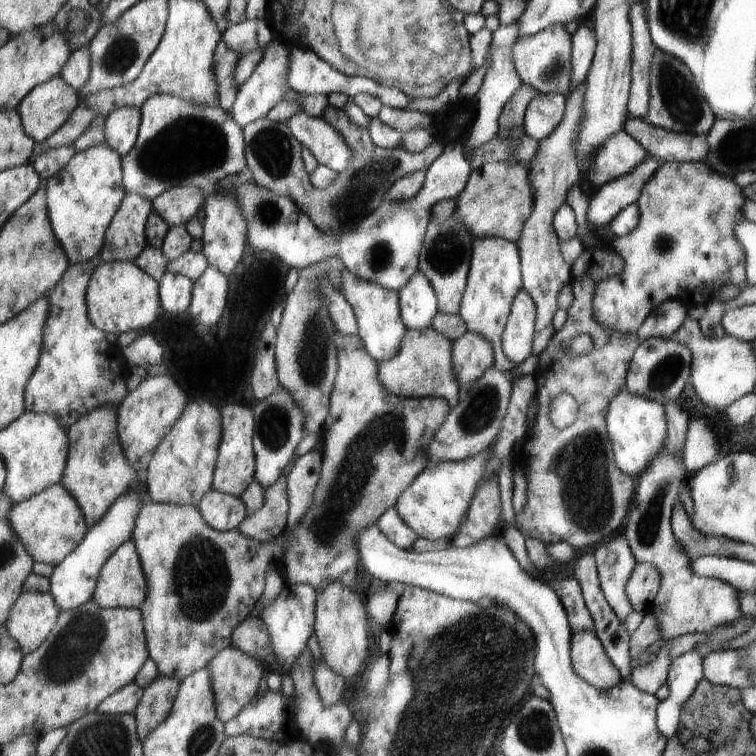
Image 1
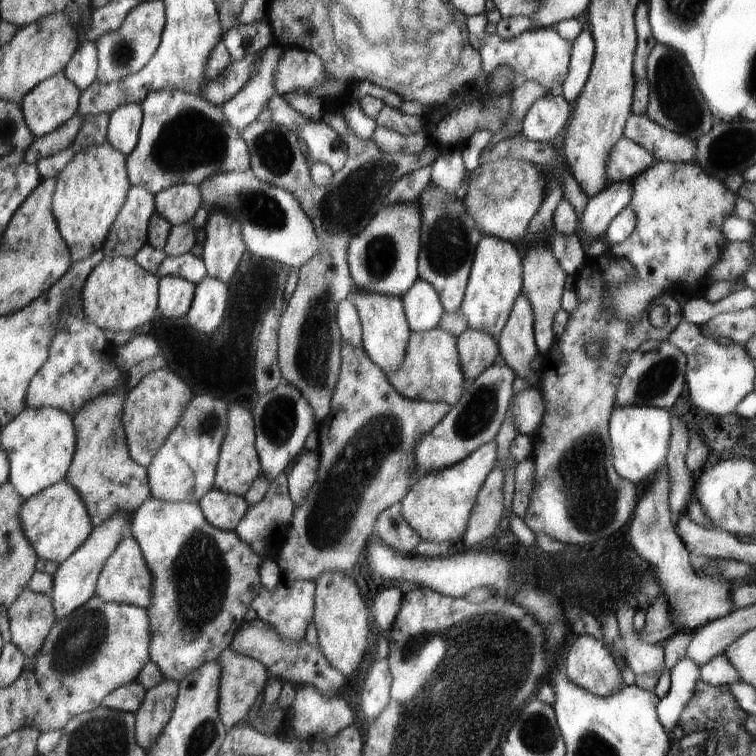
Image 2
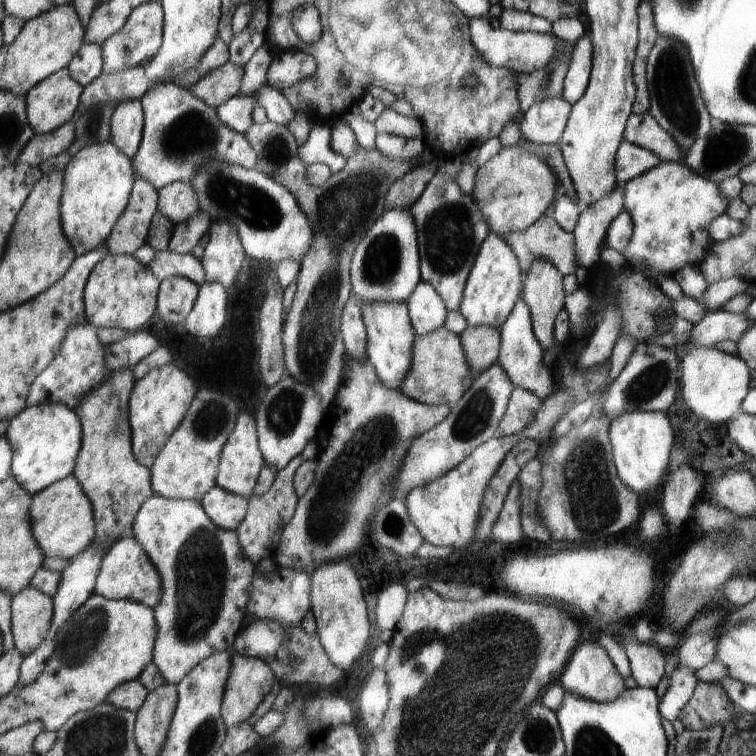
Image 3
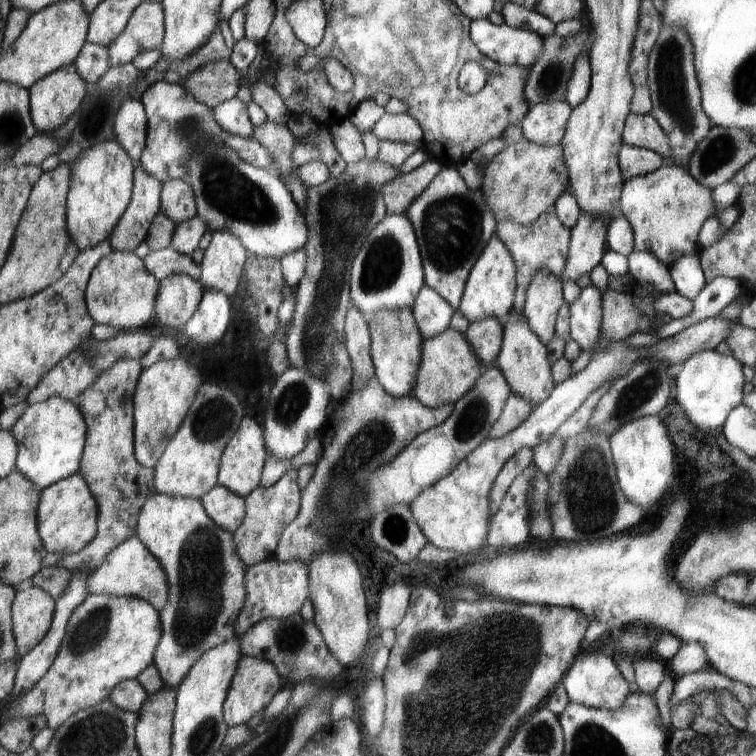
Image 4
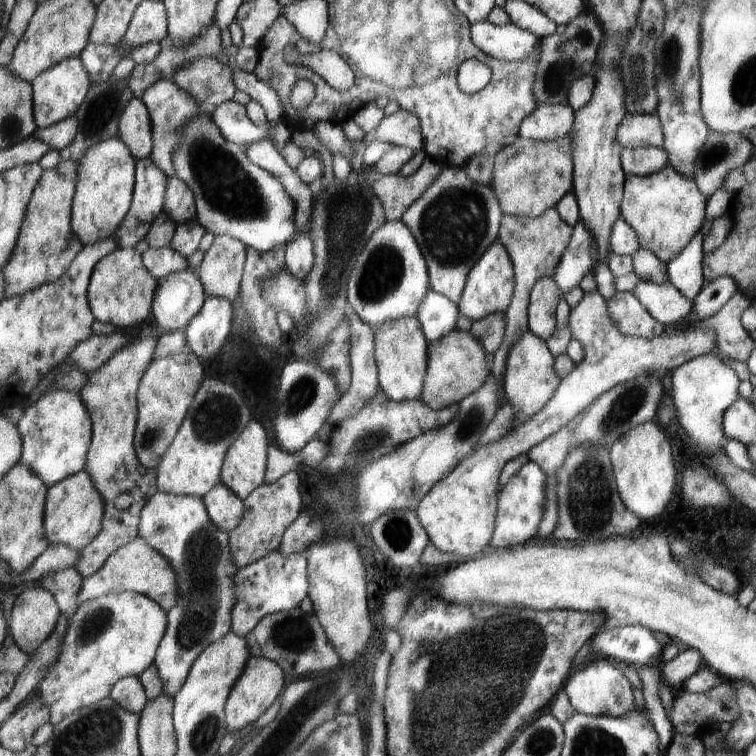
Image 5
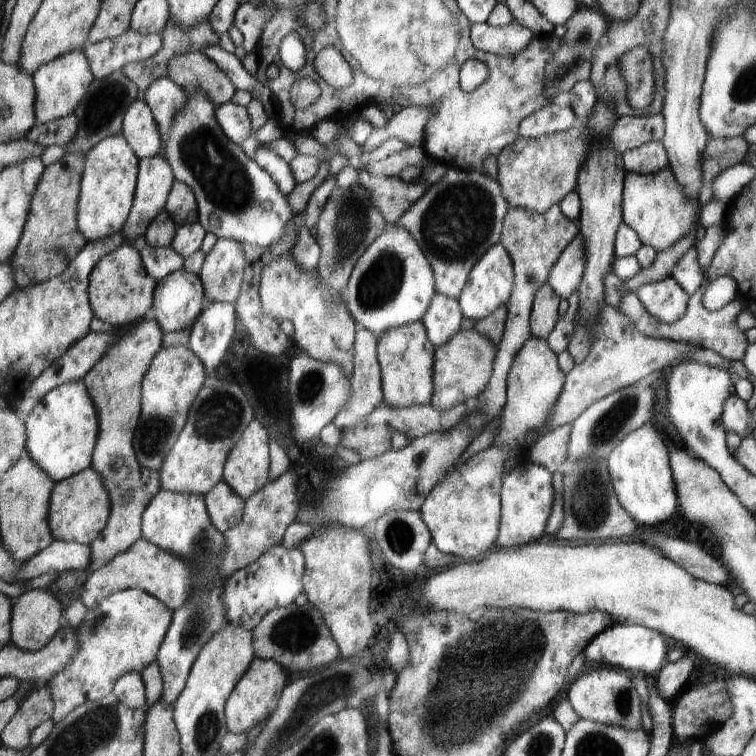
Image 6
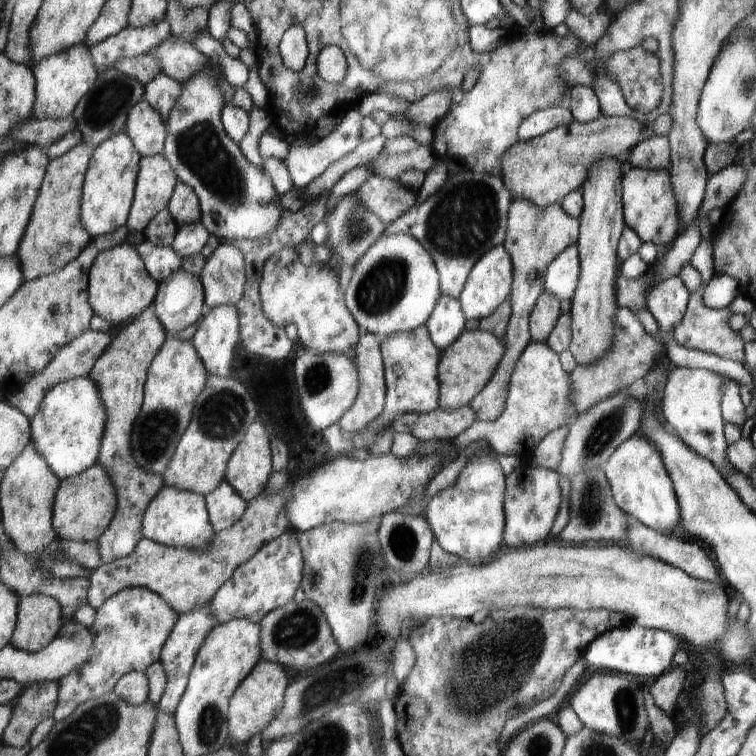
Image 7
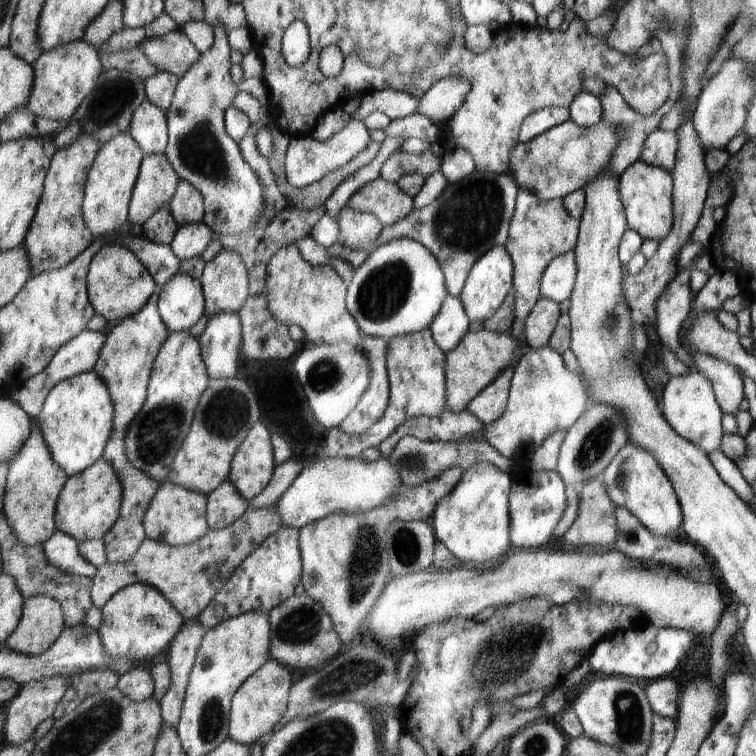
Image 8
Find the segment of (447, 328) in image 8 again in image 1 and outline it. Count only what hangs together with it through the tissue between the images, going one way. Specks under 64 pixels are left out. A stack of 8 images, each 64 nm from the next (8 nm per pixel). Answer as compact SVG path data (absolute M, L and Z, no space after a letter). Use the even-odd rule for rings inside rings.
M417 270L411 282L399 290L399 302L405 326L415 330L431 328L435 316L441 313L437 293L421 270Z

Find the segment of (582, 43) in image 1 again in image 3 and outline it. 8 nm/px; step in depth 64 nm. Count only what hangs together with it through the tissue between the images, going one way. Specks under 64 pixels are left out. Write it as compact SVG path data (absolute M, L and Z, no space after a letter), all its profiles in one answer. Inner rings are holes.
M584 35L571 48L571 64L564 82L563 97L569 104L575 104L585 93L591 70L591 40Z

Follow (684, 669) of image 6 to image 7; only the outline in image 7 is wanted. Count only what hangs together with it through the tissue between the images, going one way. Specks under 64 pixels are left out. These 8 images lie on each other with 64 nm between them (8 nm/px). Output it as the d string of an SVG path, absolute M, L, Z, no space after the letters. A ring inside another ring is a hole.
M669 666L663 670L657 679L648 686L649 696L657 709L668 717L674 717L683 697L683 672L681 666Z

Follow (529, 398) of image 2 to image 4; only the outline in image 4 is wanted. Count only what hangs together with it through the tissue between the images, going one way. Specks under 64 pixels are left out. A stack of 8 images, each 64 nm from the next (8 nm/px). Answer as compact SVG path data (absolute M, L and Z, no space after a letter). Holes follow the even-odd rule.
M512 392L501 418L491 428L489 439L501 438L515 432L519 426L523 426L529 420L529 416L535 412L535 409L536 406L533 406L533 402Z

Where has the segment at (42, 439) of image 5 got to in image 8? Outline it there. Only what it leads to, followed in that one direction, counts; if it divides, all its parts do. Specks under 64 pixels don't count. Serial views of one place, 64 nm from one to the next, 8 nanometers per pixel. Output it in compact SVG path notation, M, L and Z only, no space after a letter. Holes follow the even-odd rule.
M93 369L91 372L74 376L55 386L47 396L41 416L35 420L45 436L53 460L70 477L85 472L102 459L105 446L113 436L115 404L107 384Z

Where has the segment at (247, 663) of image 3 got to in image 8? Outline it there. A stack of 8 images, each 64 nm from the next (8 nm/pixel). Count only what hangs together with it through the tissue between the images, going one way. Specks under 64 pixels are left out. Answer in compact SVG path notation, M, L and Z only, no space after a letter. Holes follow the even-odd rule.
M273 659L269 660L235 694L230 712L230 737L235 742L250 747L255 742L264 741L283 720L293 686L293 676L285 665Z

